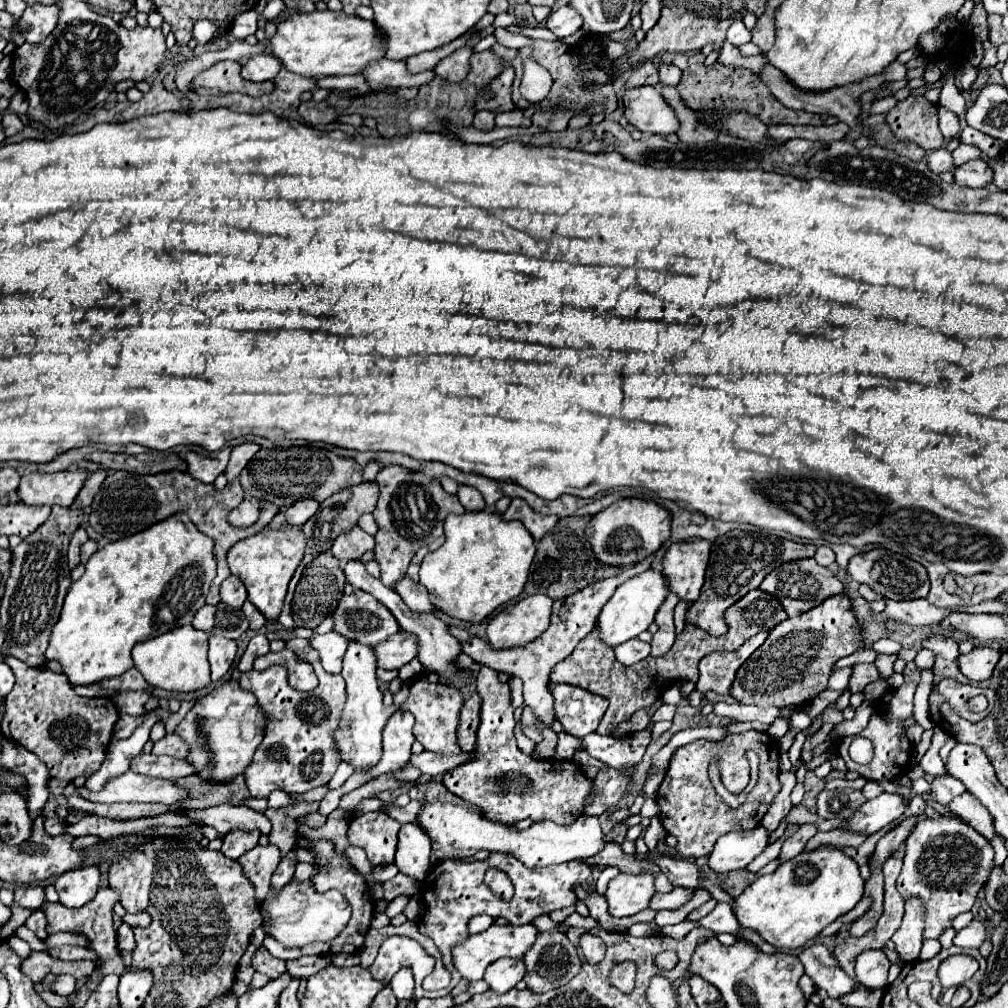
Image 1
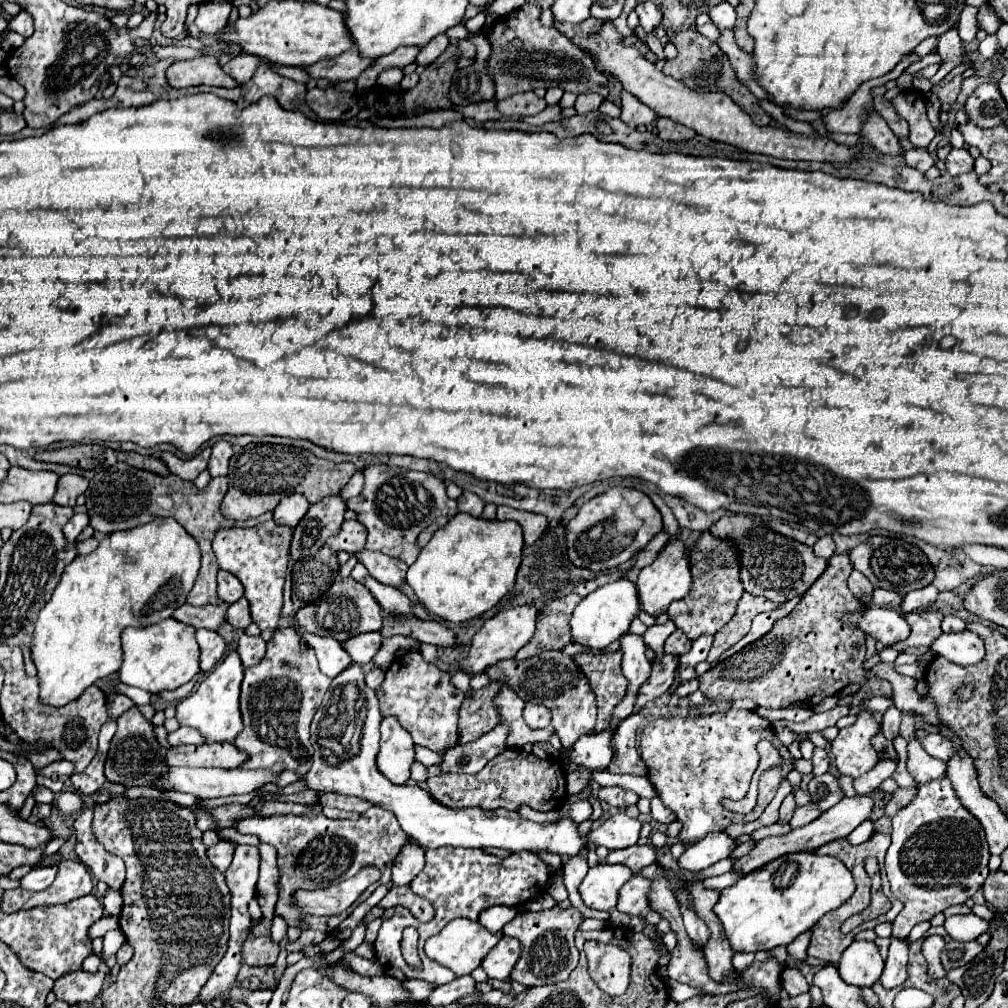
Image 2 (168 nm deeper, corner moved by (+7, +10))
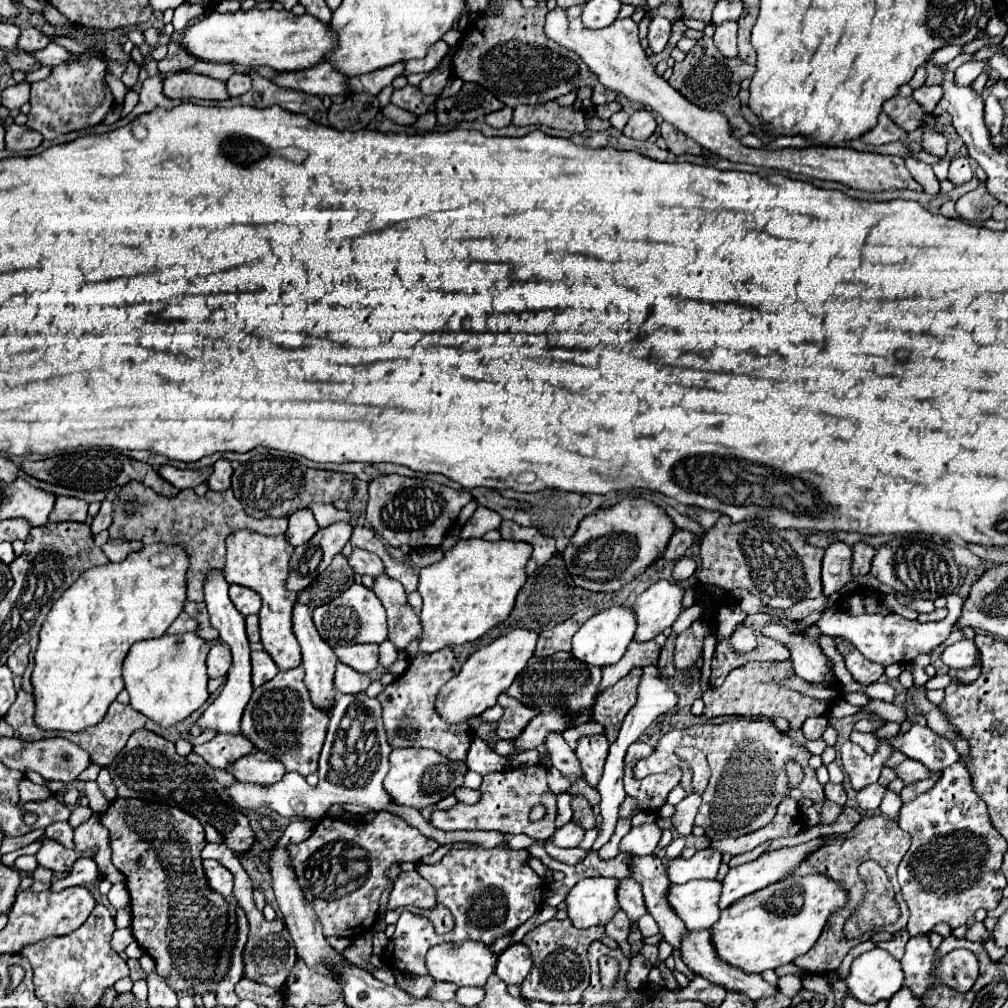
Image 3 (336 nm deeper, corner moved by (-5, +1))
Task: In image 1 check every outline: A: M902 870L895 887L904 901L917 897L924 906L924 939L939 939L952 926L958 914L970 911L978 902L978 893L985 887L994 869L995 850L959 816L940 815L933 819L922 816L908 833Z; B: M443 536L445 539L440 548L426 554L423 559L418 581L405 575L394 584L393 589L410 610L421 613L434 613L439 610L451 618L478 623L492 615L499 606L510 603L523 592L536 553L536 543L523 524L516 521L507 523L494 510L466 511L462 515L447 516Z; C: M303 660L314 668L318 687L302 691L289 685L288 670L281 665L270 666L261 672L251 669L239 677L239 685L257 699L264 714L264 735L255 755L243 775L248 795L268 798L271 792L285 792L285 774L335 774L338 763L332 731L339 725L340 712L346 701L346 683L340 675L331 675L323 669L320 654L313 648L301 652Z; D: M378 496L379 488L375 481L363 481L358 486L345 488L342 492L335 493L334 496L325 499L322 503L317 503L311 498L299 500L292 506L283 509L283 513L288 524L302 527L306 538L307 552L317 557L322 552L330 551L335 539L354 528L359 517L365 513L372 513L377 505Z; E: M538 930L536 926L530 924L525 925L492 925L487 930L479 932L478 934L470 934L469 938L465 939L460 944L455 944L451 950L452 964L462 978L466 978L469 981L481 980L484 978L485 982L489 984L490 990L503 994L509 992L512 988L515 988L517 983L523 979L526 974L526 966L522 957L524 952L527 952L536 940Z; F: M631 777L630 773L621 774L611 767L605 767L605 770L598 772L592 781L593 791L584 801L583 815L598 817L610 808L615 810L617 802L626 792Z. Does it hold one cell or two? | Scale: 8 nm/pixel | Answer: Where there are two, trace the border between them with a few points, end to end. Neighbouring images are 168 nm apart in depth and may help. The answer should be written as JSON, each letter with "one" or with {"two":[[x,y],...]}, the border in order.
{"A":"one","B":{"two":[[417,581],[427,590],[428,599],[436,609]]},"C":"one","D":{"two":[[319,503],[316,511],[302,527]]},"E":{"two":[[521,958],[512,954],[499,957],[484,971],[484,977]]},"F":"one"}

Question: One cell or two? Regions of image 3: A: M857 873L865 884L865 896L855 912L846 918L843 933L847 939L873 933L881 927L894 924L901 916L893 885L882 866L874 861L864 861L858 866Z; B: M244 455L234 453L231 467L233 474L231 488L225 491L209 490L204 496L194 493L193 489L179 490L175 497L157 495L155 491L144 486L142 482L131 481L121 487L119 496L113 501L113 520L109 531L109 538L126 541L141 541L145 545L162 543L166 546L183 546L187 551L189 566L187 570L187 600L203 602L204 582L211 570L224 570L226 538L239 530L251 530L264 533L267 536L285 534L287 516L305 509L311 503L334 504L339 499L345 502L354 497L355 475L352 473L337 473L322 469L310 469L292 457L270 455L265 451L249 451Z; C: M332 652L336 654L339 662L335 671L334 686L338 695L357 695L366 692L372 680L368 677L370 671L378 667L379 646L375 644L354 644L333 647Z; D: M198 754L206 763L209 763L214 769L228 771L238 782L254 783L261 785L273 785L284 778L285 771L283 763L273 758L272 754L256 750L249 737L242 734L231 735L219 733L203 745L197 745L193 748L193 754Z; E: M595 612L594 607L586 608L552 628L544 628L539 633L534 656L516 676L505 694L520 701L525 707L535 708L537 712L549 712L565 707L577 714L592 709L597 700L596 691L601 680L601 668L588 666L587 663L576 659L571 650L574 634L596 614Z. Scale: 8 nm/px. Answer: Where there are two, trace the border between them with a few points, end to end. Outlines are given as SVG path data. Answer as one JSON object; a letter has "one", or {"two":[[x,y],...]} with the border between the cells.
{"A":"one","B":{"two":[[231,488],[243,510],[254,518],[286,517]]},"C":{"two":[[338,662],[343,662],[359,672],[367,673]]},"D":{"two":[[257,750],[237,759],[228,770]]},"E":{"two":[[570,652],[559,651],[549,656],[534,656]]}}

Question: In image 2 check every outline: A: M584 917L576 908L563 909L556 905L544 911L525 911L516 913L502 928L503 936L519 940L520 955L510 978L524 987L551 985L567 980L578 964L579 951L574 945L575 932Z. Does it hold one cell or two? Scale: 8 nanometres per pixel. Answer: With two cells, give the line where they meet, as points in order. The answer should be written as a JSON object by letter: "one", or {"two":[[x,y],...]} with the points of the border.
{"A":"one"}

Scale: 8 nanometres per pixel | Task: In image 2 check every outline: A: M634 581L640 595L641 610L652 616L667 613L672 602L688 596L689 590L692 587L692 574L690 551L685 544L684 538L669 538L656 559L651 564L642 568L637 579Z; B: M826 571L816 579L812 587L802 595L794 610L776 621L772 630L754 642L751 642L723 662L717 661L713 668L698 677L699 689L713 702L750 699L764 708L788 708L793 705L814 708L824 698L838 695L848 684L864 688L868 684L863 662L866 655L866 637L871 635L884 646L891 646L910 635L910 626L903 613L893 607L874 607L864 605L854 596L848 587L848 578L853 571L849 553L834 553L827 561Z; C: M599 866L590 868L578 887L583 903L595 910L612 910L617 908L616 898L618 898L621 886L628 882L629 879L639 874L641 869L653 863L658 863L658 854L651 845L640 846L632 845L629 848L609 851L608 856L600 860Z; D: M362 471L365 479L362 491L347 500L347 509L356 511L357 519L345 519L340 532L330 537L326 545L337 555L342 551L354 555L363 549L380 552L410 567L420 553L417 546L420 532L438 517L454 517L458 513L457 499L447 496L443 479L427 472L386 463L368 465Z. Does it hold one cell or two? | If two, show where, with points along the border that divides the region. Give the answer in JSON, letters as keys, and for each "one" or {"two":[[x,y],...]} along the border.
{"A":"one","B":{"two":[[866,605],[860,612],[847,614],[843,619],[848,624],[857,625],[867,634]]},"C":{"two":[[601,863],[624,864],[634,875]]},"D":{"two":[[356,519],[366,531],[365,548]]}}

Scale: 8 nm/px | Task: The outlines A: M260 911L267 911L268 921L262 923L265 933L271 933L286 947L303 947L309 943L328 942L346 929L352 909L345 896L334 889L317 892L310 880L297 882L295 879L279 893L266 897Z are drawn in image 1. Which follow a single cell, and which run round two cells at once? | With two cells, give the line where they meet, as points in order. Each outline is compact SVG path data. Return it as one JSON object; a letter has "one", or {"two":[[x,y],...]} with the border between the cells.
{"A":"one"}

